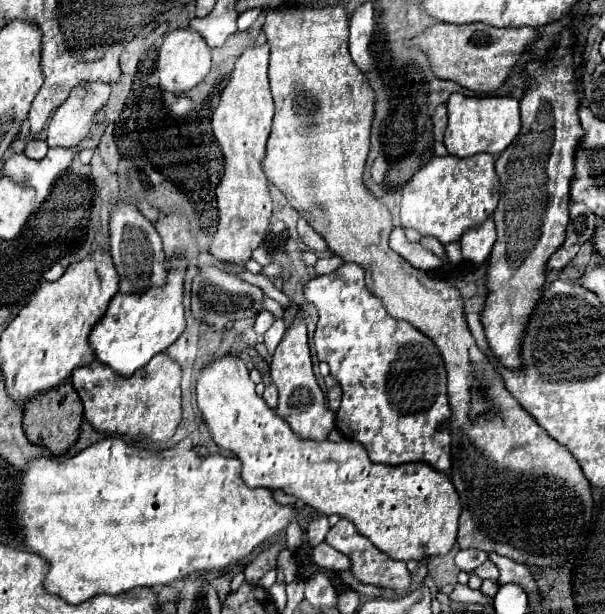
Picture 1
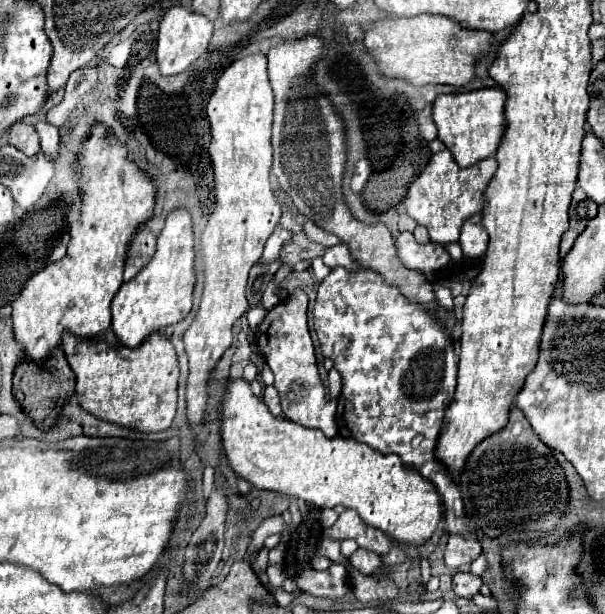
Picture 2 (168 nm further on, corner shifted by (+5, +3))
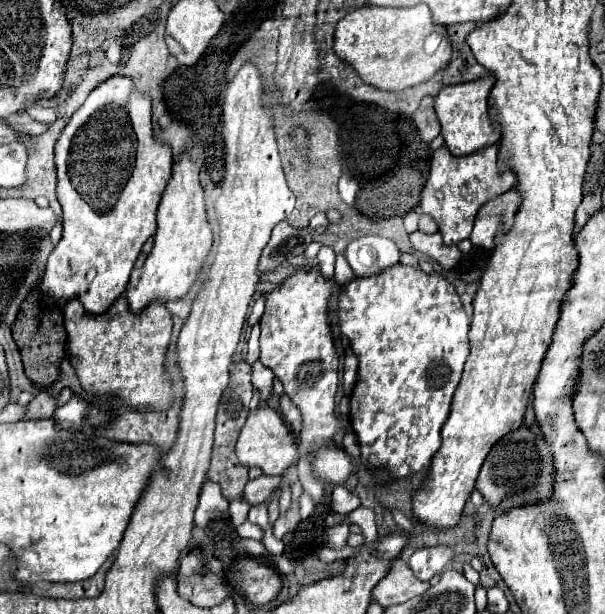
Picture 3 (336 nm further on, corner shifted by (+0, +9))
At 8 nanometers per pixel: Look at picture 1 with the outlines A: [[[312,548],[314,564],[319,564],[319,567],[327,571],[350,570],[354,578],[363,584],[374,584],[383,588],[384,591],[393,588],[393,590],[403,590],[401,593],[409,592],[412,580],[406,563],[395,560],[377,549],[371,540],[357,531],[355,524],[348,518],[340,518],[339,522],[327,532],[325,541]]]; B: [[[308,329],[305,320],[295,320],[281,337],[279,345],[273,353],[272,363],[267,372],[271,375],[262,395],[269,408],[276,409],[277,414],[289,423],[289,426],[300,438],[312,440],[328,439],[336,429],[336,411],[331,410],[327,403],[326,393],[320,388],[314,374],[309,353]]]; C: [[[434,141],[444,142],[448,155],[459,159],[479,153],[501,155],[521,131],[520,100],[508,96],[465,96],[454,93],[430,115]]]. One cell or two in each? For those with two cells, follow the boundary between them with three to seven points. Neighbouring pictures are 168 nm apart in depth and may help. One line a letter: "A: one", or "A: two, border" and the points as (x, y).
A: two, border (324, 541), (342, 551), (348, 557), (351, 564), (350, 569)
B: two, border (269, 382), (277, 390), (276, 409)
C: two, border (446, 103), (447, 122), (443, 133), (444, 141)

